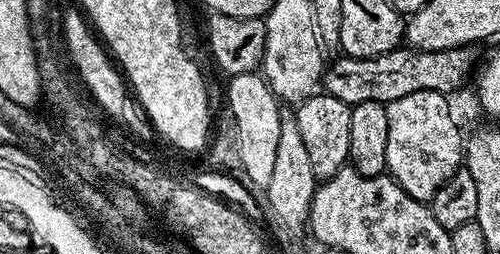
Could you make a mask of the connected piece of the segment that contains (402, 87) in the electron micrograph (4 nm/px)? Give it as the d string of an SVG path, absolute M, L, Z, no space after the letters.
M469 47L433 51L398 49L370 59L356 59L345 55L335 60L330 67L328 64L324 68L323 91L324 94L339 97L339 101L350 105L363 101L386 104L399 101L399 97L407 97L407 93L439 92L451 95L468 79L471 71L474 72L476 63L472 51L474 50Z

